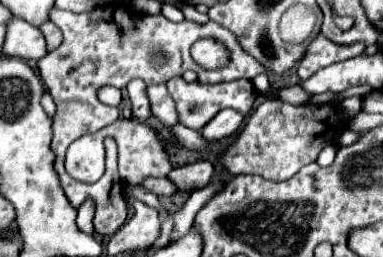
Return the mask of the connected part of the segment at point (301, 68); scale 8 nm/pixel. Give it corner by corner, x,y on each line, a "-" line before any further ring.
319,33
315,39
311,39
311,43
305,49
305,55
297,63
297,75
299,75
301,81
305,81
315,71
319,71
319,69
323,69
323,67
327,67
331,63
345,61
345,59
361,55
363,49
365,49
365,45
347,45
347,47
333,45
329,39
325,39

